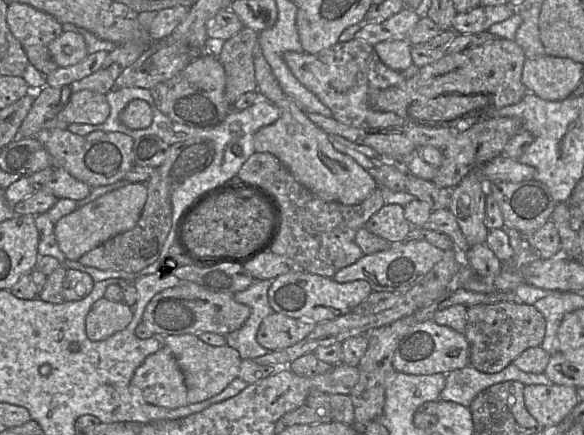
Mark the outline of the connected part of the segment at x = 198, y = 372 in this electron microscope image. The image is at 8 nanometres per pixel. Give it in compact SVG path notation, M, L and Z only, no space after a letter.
M182 334L165 336L162 346L170 349L184 375L188 404L195 404L219 394L238 377L242 359L238 351L228 345L212 346L195 334Z

